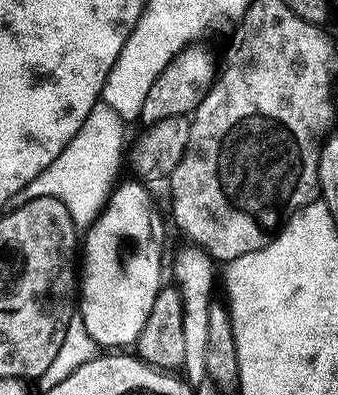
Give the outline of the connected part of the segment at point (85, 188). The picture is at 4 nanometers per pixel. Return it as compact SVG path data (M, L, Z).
M102 99L98 100L98 103L91 109L90 114L87 115L87 119L84 121L82 127L80 127L80 131L78 131L72 137L71 142L57 154L54 162L52 162L50 166L45 167L43 171L27 185L23 191L24 196L26 198L51 197L59 199L59 201L67 207L74 225L78 227L89 227L93 225L106 208L113 193L111 184L114 183L117 177L117 169L119 167L117 160L119 160L120 157L122 160L125 153L125 146L123 147L125 128L127 128L126 122L120 117L119 113Z

